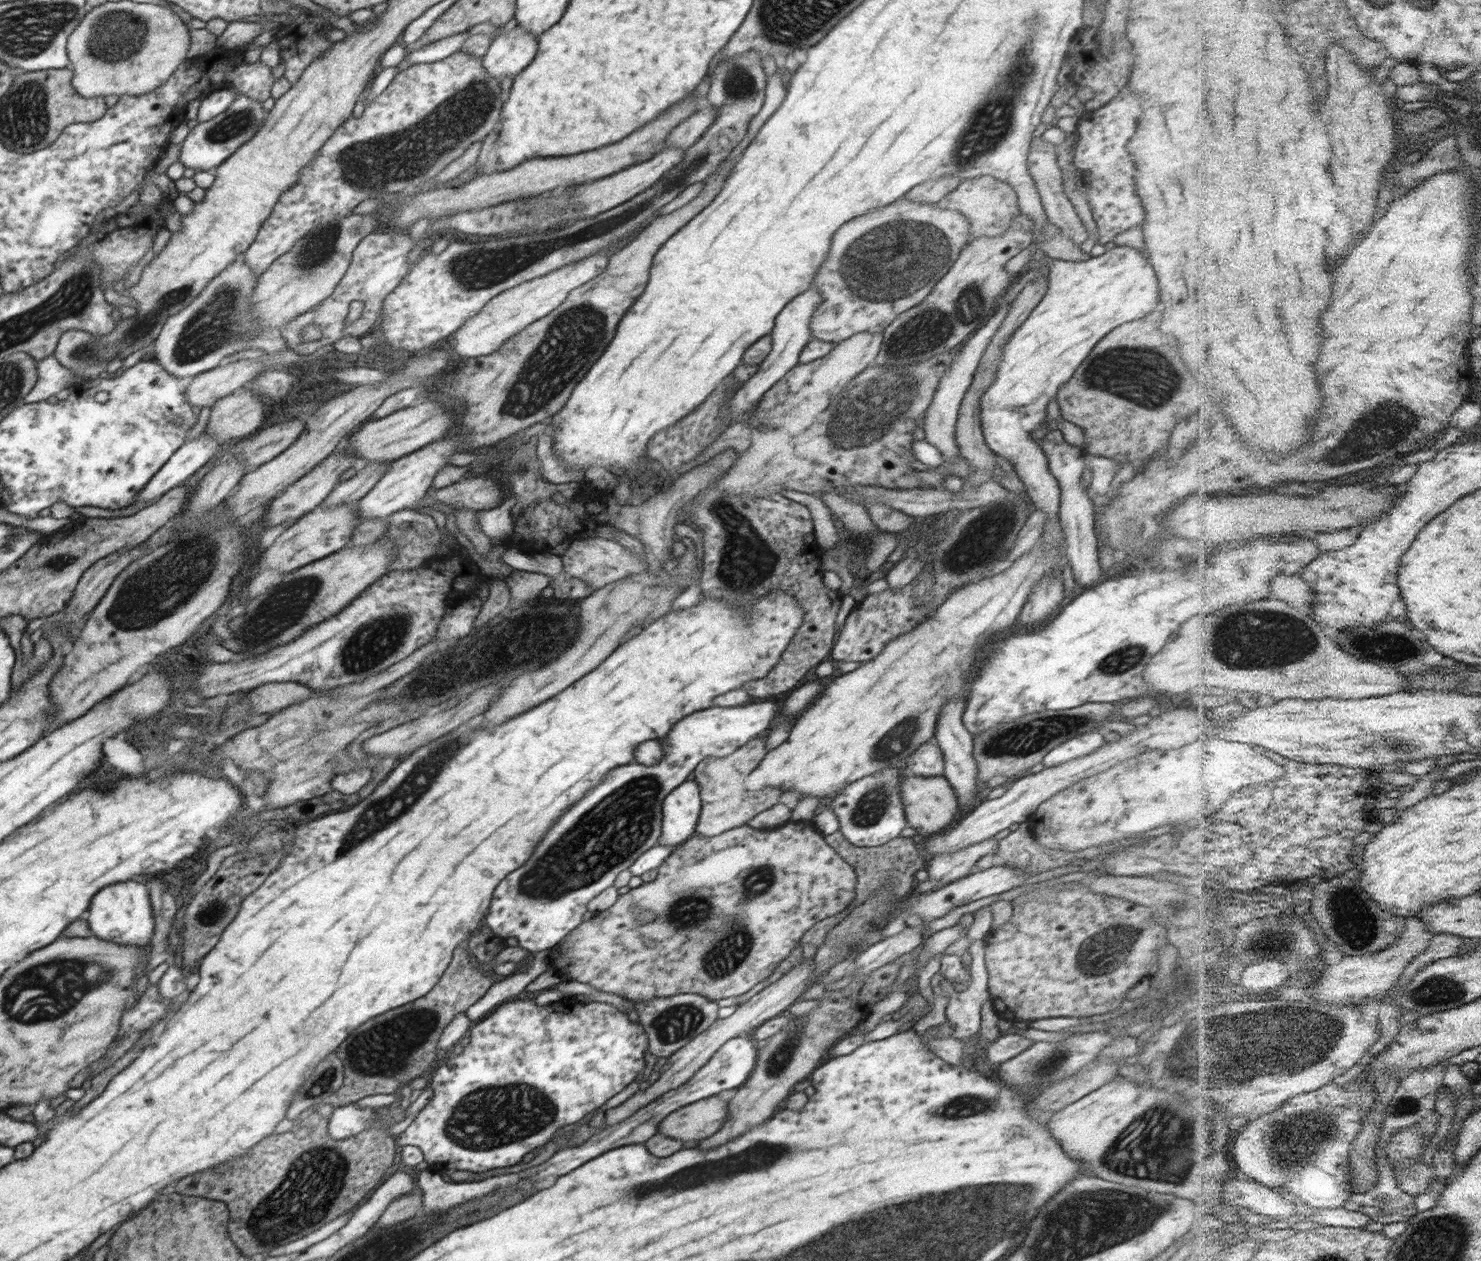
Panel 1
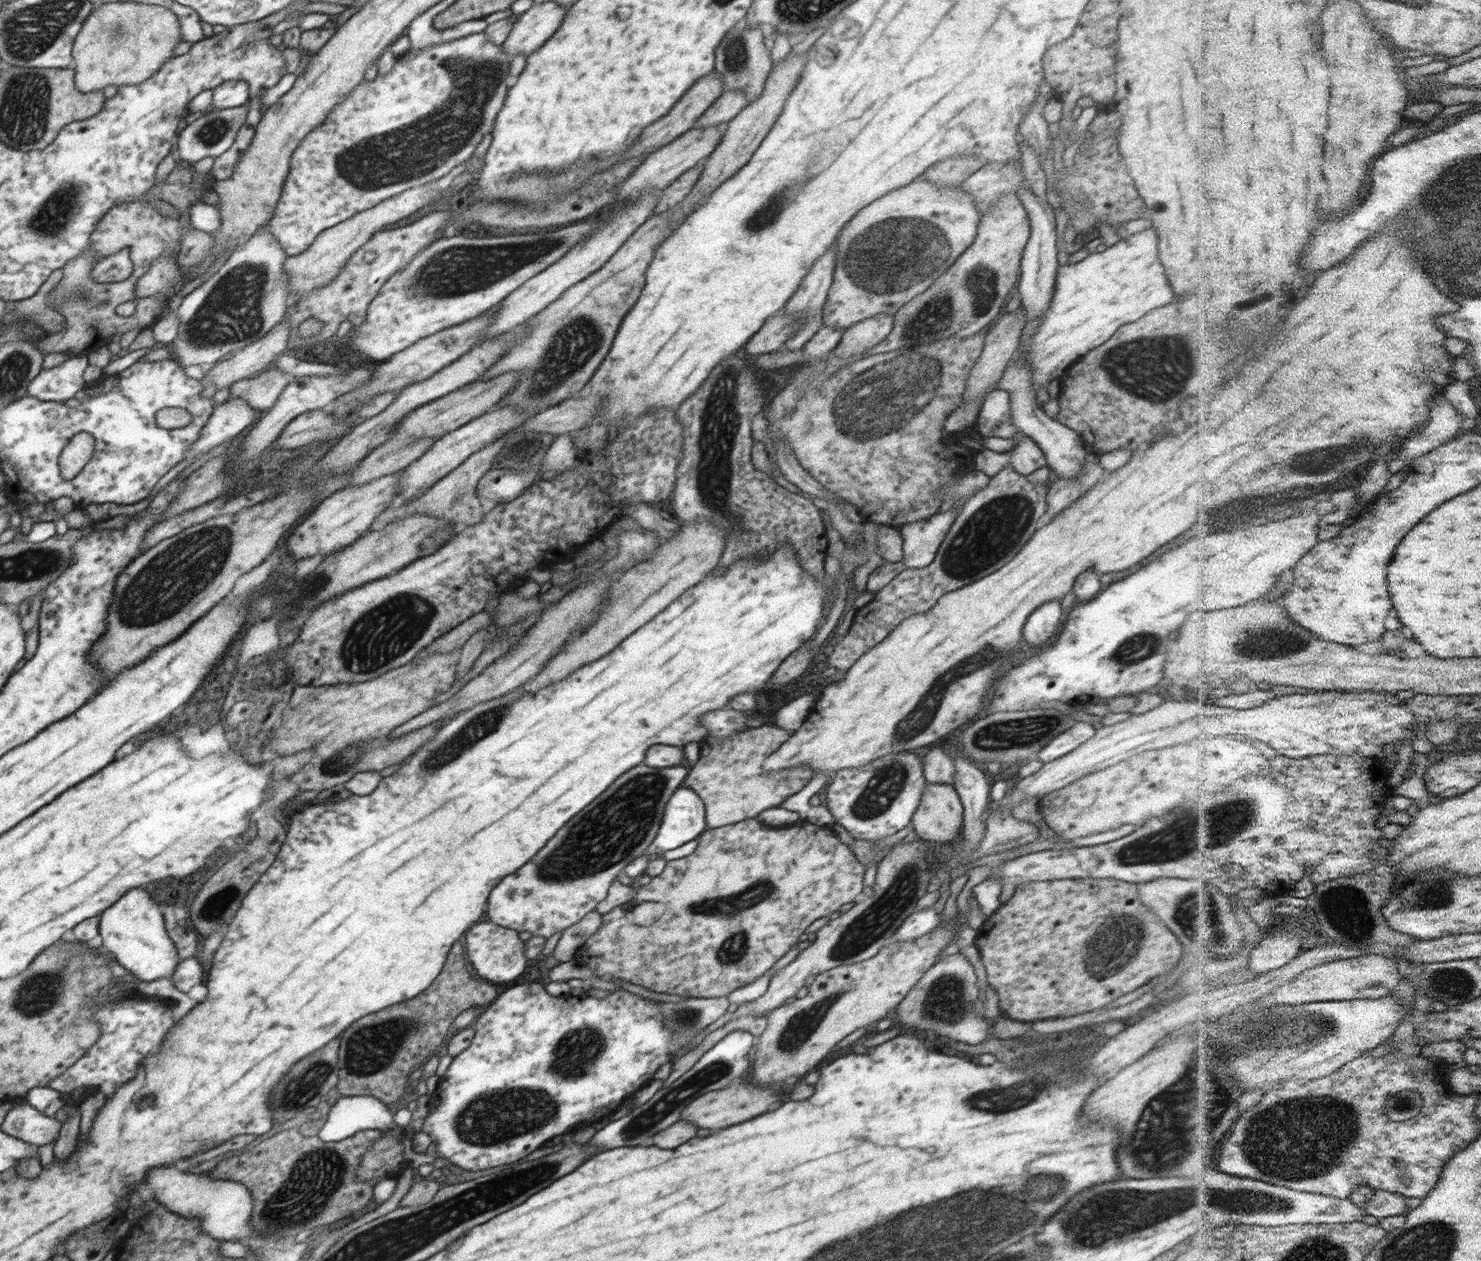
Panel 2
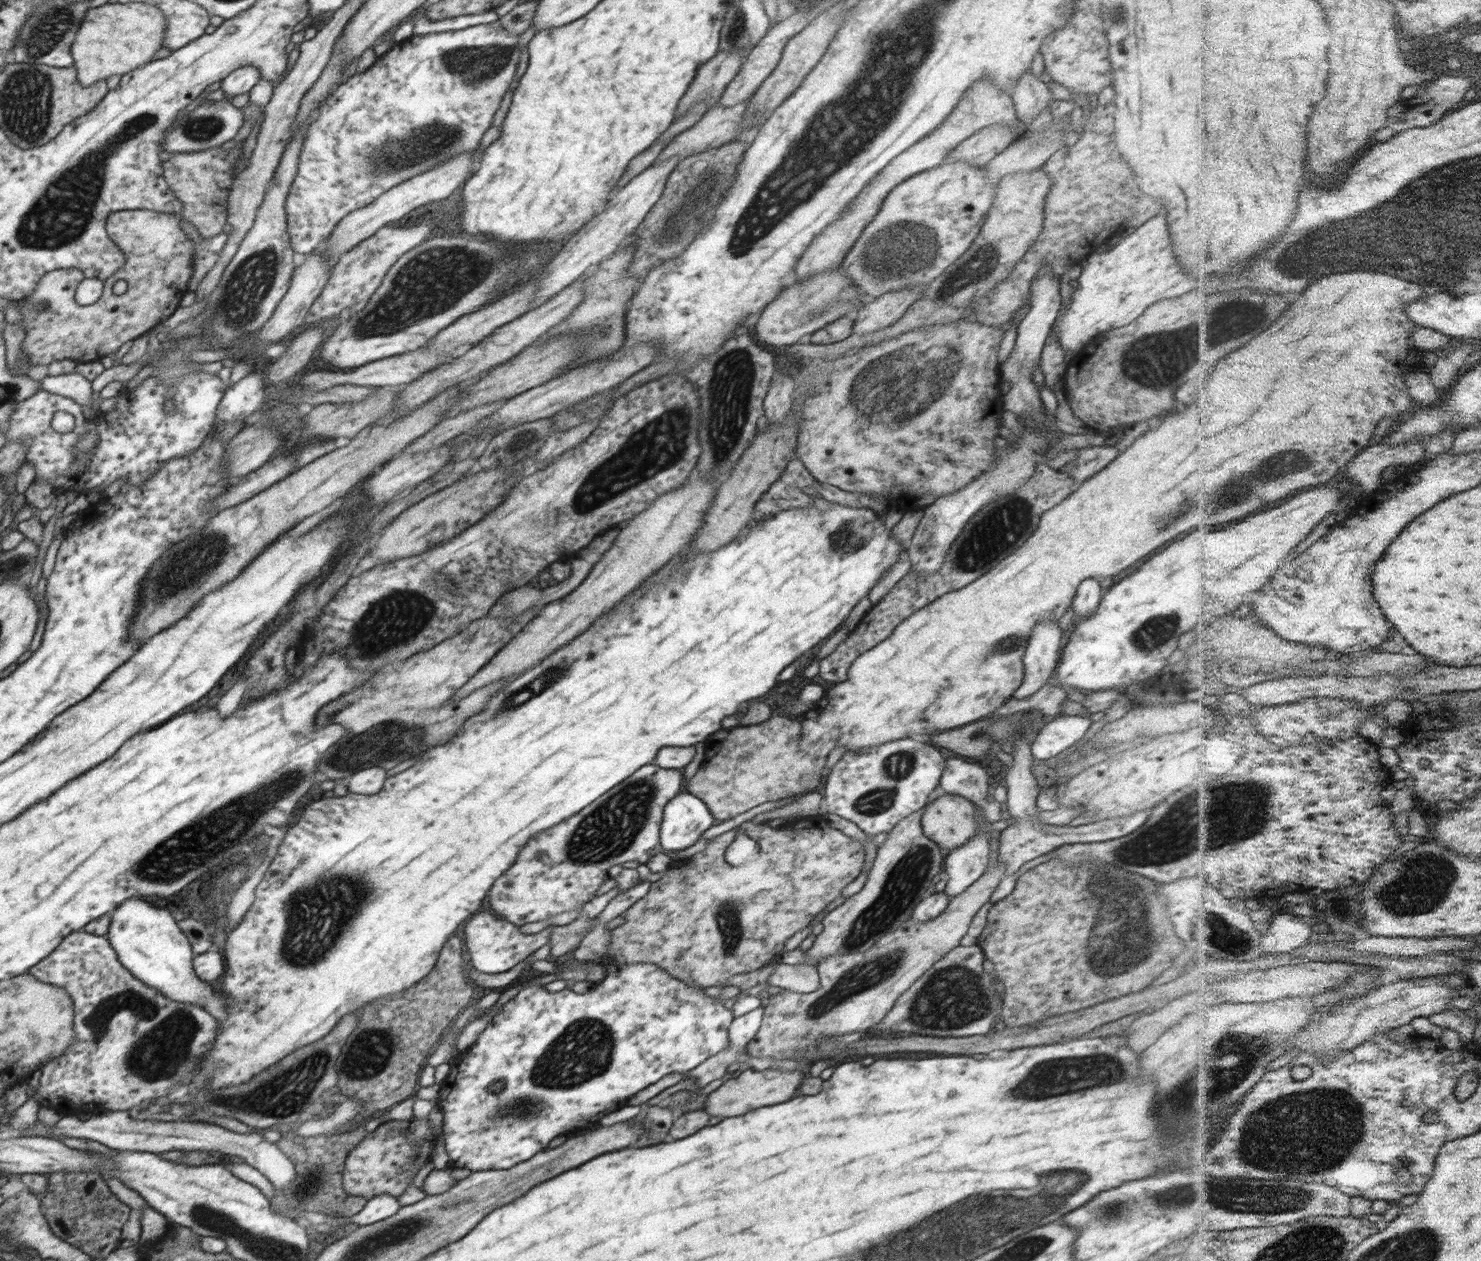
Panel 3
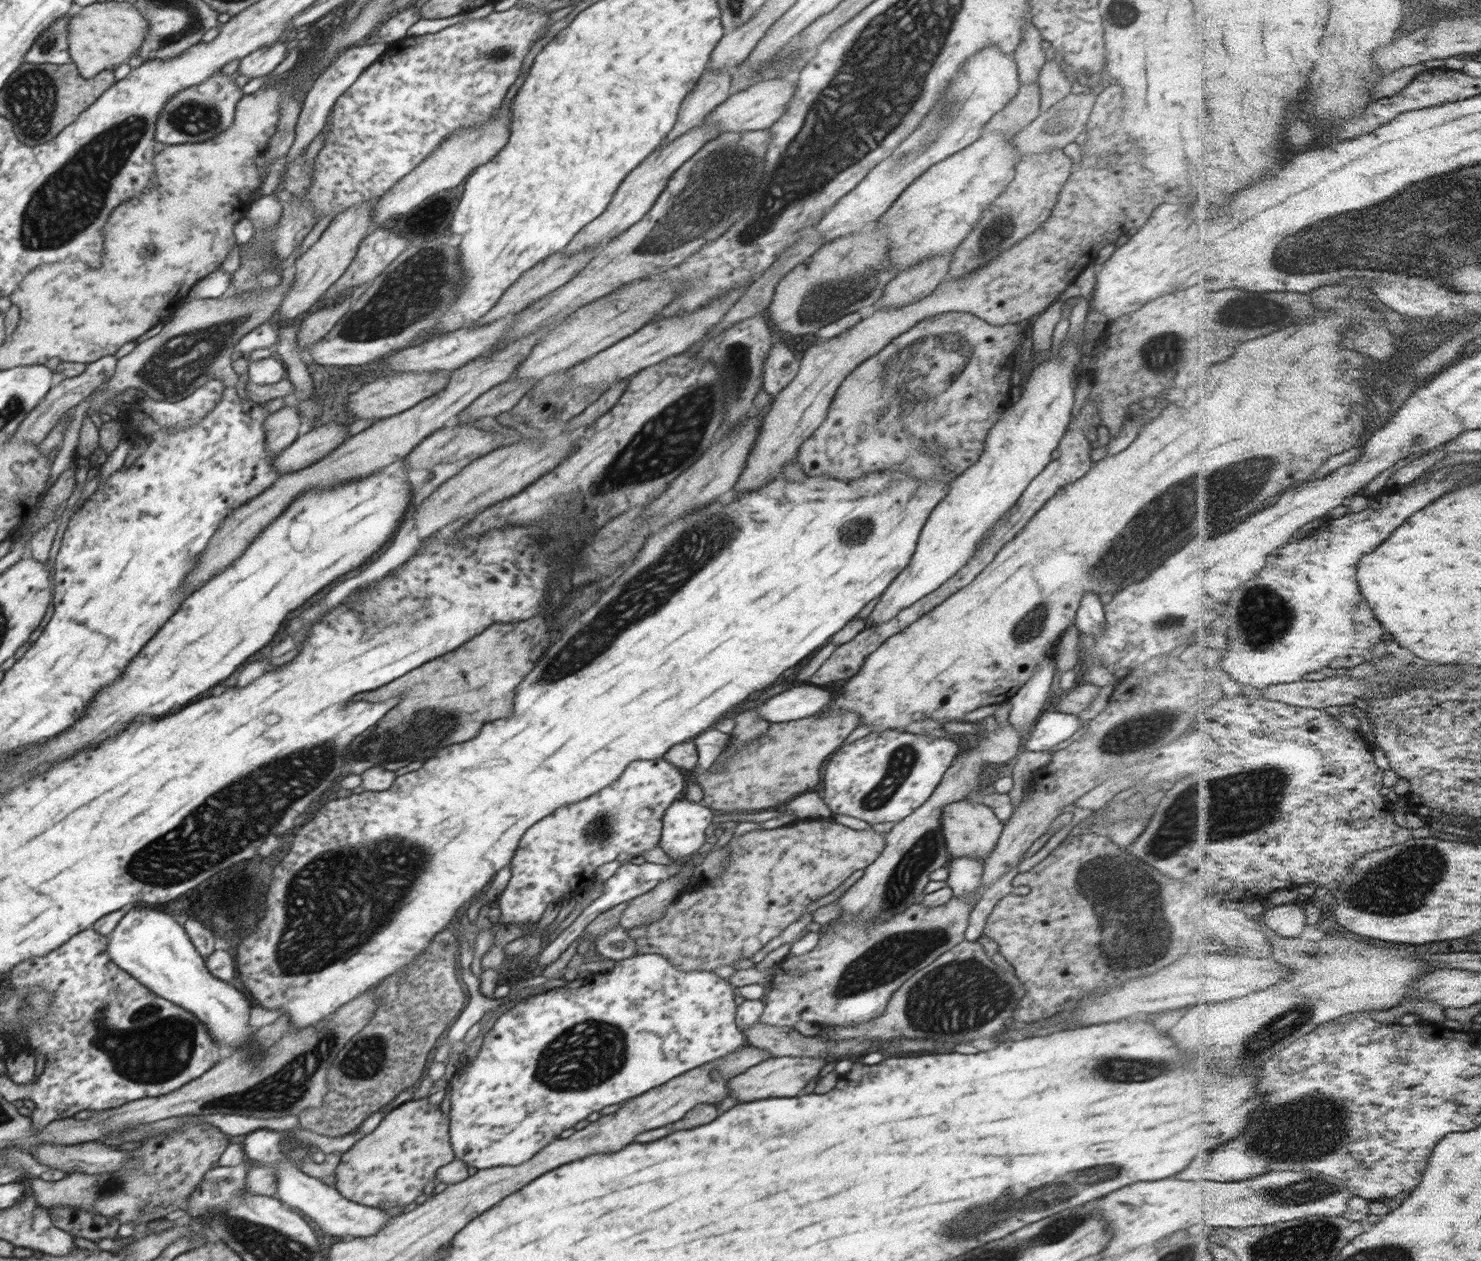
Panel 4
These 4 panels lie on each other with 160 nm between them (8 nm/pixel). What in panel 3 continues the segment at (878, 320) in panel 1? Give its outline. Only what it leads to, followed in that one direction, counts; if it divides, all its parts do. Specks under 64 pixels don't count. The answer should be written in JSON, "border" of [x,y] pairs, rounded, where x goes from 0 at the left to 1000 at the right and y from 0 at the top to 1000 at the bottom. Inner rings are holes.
{"border":[[[643,128],[639,132],[635,130],[633,133],[613,141],[598,155],[594,167],[583,180],[567,210],[575,225],[578,225],[579,230],[583,232],[582,241],[597,232],[628,225],[656,196],[673,154],[673,147],[666,141],[664,133],[664,132],[654,132],[652,128]]]}

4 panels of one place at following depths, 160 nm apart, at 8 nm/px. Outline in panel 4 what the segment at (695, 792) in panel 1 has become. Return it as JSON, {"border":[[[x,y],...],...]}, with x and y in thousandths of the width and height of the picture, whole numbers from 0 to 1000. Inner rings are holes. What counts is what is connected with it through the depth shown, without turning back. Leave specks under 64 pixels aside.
{"border":[[[456,634],[449,642],[448,647],[448,657],[446,660],[446,672],[454,682],[469,677],[475,669],[477,665],[477,656],[481,653],[482,646],[481,642],[474,639],[472,637],[467,636],[464,634]]]}

